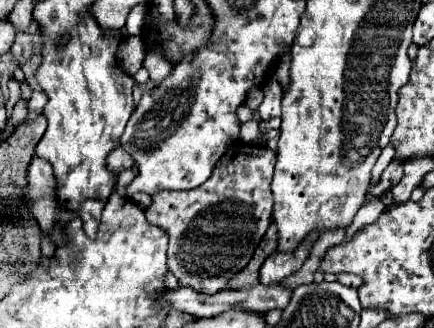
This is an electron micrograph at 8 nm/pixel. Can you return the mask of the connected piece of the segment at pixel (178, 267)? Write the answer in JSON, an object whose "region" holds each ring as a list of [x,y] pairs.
{"region":[[[234,144],[216,164],[212,178],[196,190],[164,190],[152,196],[146,220],[168,234],[168,270],[182,286],[202,294],[216,294],[250,262],[272,222],[270,182],[274,162],[276,150],[262,148],[262,158],[254,158],[244,144]]]}

